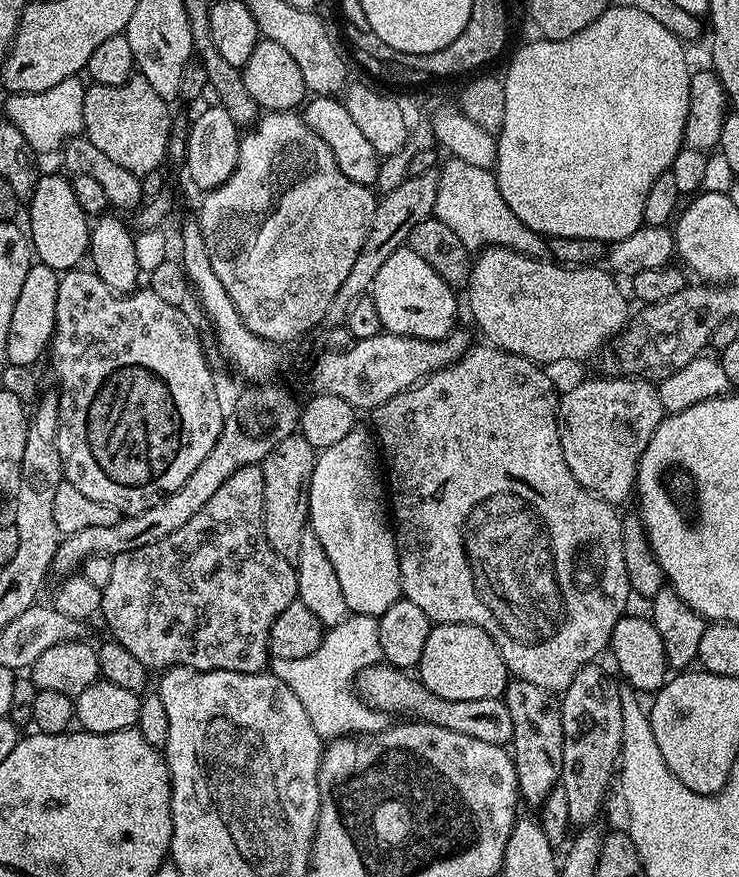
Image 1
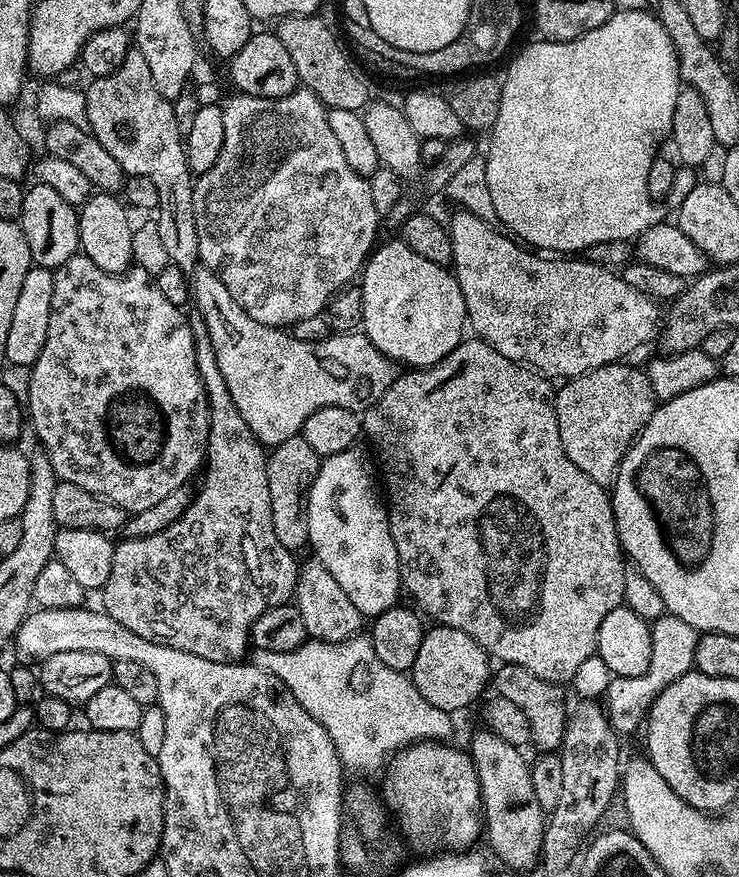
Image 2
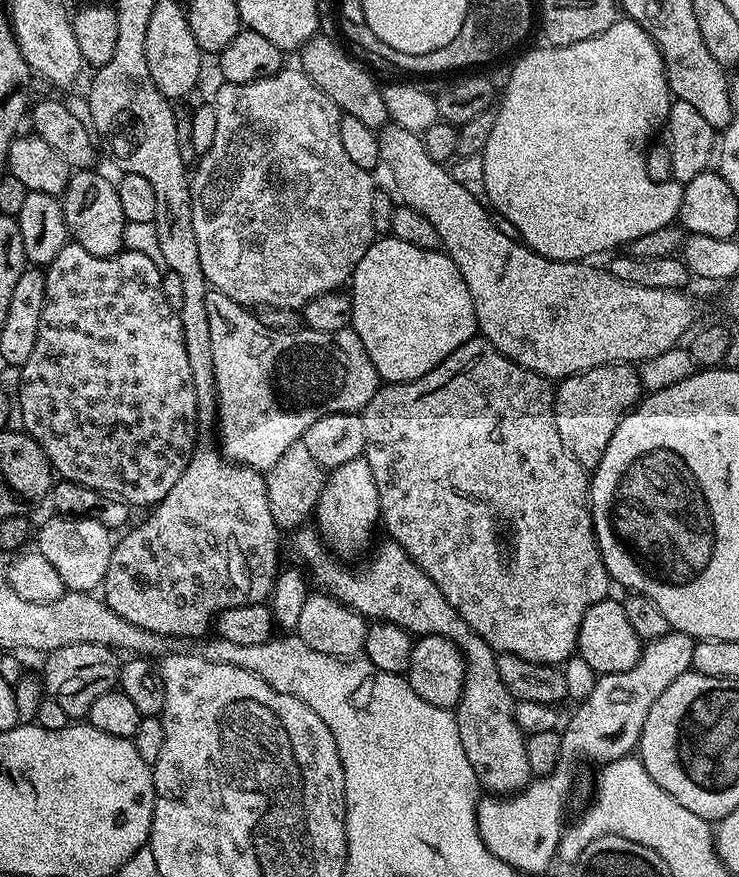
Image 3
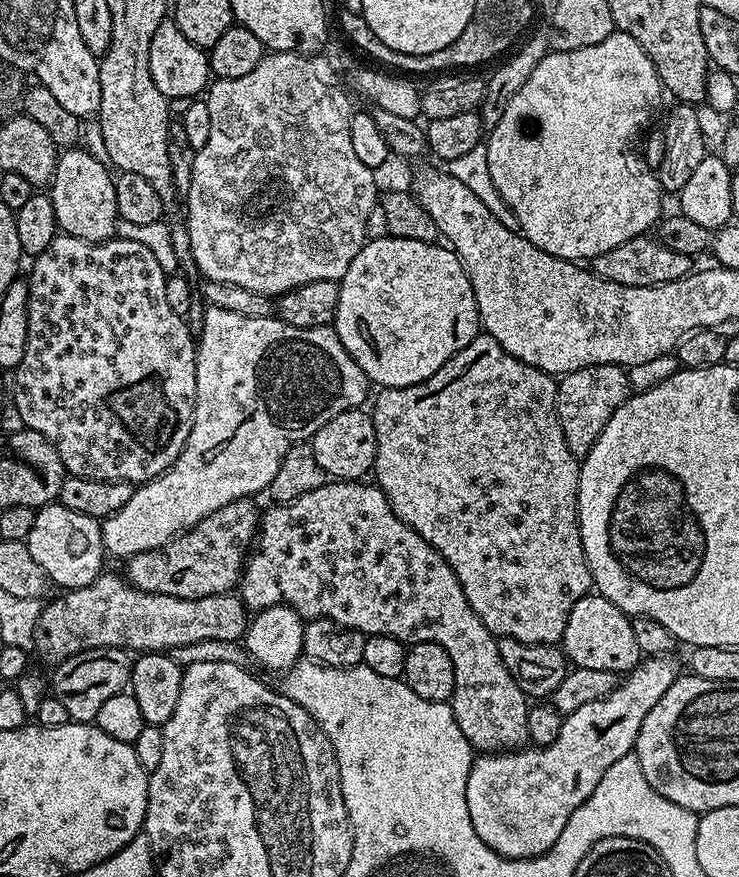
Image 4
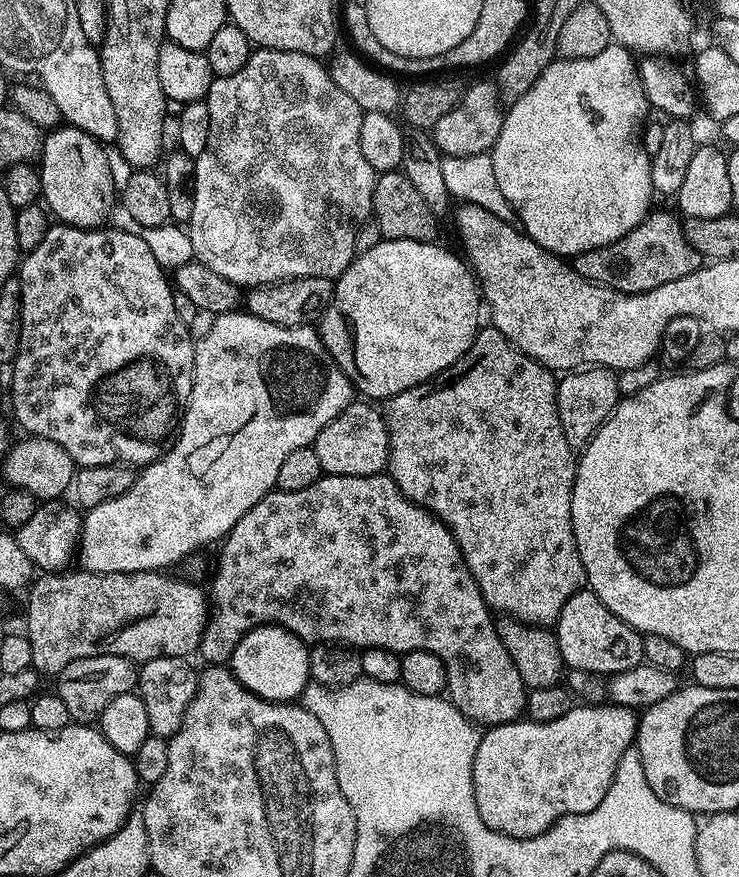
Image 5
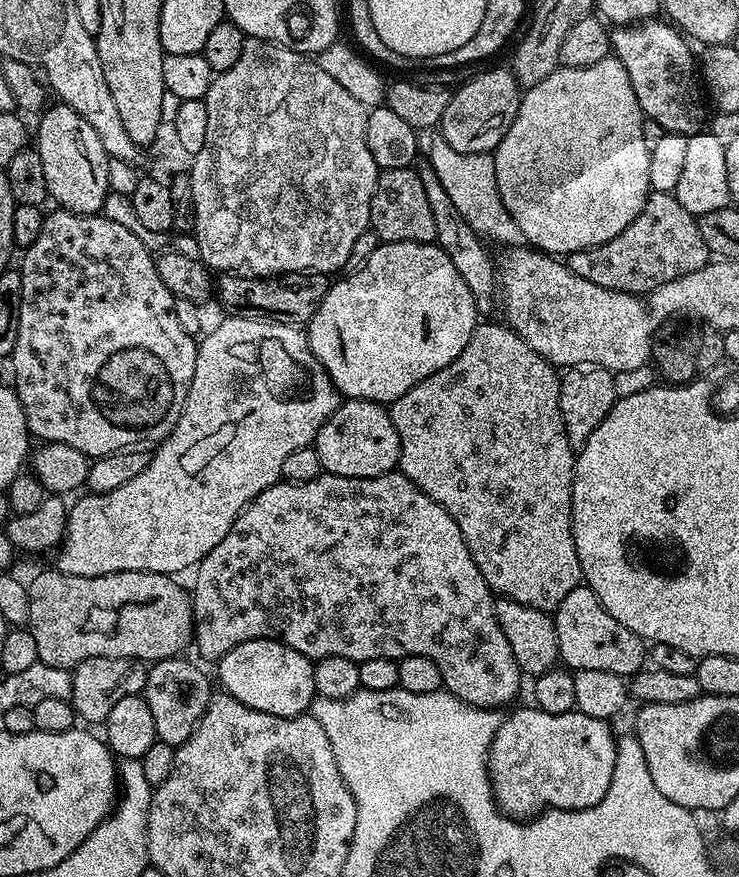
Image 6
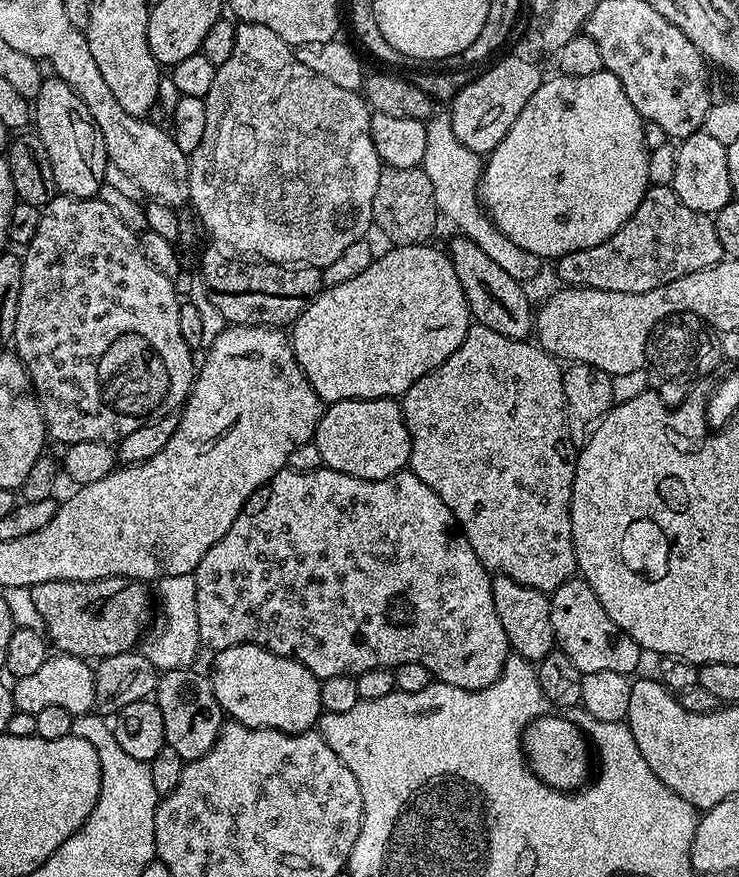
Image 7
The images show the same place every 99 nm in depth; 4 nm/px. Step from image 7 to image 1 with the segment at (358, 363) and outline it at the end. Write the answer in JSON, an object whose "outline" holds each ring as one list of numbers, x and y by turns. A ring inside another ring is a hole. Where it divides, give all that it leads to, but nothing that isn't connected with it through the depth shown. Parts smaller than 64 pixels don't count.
{"outline":[[407,246,394,250,388,261,382,262,370,294,374,298,374,307,378,310,380,327,384,332,423,340,441,340,457,327,457,293,449,284,442,282,438,273]]}

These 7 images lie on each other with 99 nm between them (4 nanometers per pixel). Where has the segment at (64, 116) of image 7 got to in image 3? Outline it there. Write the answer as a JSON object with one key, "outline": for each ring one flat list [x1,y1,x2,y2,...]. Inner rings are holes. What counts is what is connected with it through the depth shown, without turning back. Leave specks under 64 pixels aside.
{"outline":[[76,170,62,197,68,235,82,250,90,250,95,256,116,256,124,248,125,219,118,203,116,185,110,179,99,176,96,170]]}

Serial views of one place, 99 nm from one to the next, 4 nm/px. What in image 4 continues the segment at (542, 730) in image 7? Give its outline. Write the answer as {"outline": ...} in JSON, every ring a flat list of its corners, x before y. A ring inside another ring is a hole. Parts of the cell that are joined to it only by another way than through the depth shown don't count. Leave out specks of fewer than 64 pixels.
{"outline":[[675,655,649,656,627,673,617,683,616,689,598,702,586,702,574,710,574,714,565,716,562,730,552,744,528,746,523,750,501,750,491,754,480,754,473,759,472,769,466,782,466,810,470,810,470,822,486,846,506,858,525,860,541,856,558,842,558,834,566,830,570,814,582,806,594,794,594,786,602,782,606,770,618,762,618,758,629,755,636,747,638,730,642,730,642,718,654,710,654,702,674,686,676,679,682,675,682,664,676,661]]}

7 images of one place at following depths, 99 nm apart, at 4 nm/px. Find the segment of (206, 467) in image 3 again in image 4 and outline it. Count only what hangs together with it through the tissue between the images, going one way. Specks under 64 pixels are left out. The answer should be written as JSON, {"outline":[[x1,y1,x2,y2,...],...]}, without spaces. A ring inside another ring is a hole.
{"outline":[[251,499,235,500,222,510,202,518,187,532,179,533,163,548,155,548,149,552,143,552,137,556,127,557,128,572,126,579,128,583,133,584,138,590,143,592,153,592,154,594,166,594,174,598,206,598,214,594,223,592,232,592,240,583,240,574,244,571,246,557,253,547,254,541,258,535,258,525,260,523,261,513,256,512]]}

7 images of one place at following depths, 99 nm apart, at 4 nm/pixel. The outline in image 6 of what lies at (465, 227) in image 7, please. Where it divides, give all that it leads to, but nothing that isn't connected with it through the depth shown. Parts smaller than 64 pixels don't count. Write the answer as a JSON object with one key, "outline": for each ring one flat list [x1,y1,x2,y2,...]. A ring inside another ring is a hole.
{"outline":[[433,139,434,142,428,148,427,163,432,165,434,174,446,190,450,202,454,202,458,214,470,222,470,226,475,230,476,235,485,241,500,244,499,246,520,246,525,243,522,230,510,218,506,206,500,197,498,182,496,181,496,158,495,155,483,152,482,154,462,154,454,150,444,140]]}

